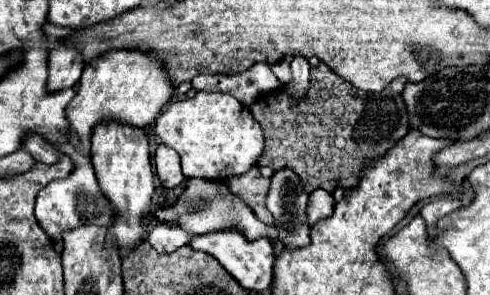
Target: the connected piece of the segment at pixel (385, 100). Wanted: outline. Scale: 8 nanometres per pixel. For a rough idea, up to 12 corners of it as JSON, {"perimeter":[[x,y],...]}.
{"perimeter":[[326,64],[260,96],[260,166],[354,188],[408,134],[406,78],[364,92]]}

